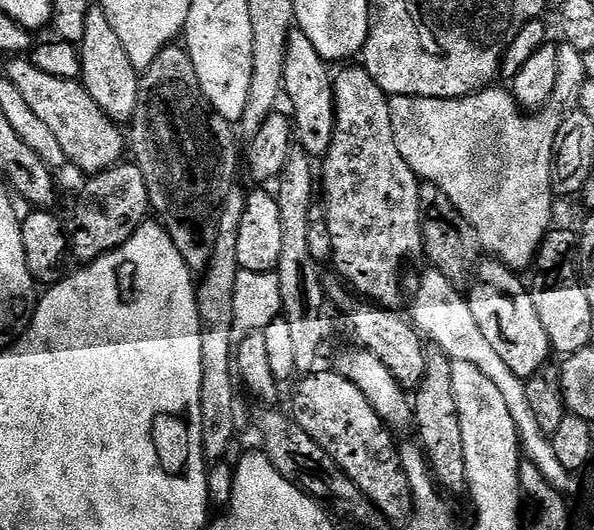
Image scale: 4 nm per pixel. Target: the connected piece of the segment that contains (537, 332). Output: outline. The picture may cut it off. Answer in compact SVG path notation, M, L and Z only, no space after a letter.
M485 259L475 270L475 281L479 284L470 293L467 300L471 307L471 315L475 315L475 323L479 323L479 331L483 331L483 339L495 347L503 363L515 371L523 379L530 379L546 368L550 340L538 313L538 302L525 294L516 272L508 269L504 263L496 259Z

